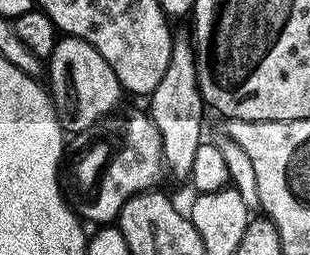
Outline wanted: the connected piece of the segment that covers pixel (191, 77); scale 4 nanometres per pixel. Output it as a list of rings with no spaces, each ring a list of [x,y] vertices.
[[[181,36],[175,38],[173,56],[169,64],[169,72],[165,72],[165,80],[155,93],[150,95],[151,110],[149,117],[155,121],[159,129],[158,141],[163,142],[162,161],[169,174],[175,178],[190,179],[193,172],[193,160],[197,160],[197,148],[204,145],[203,138],[203,110],[205,103],[203,93],[199,91],[199,73],[195,63],[195,47]]]

